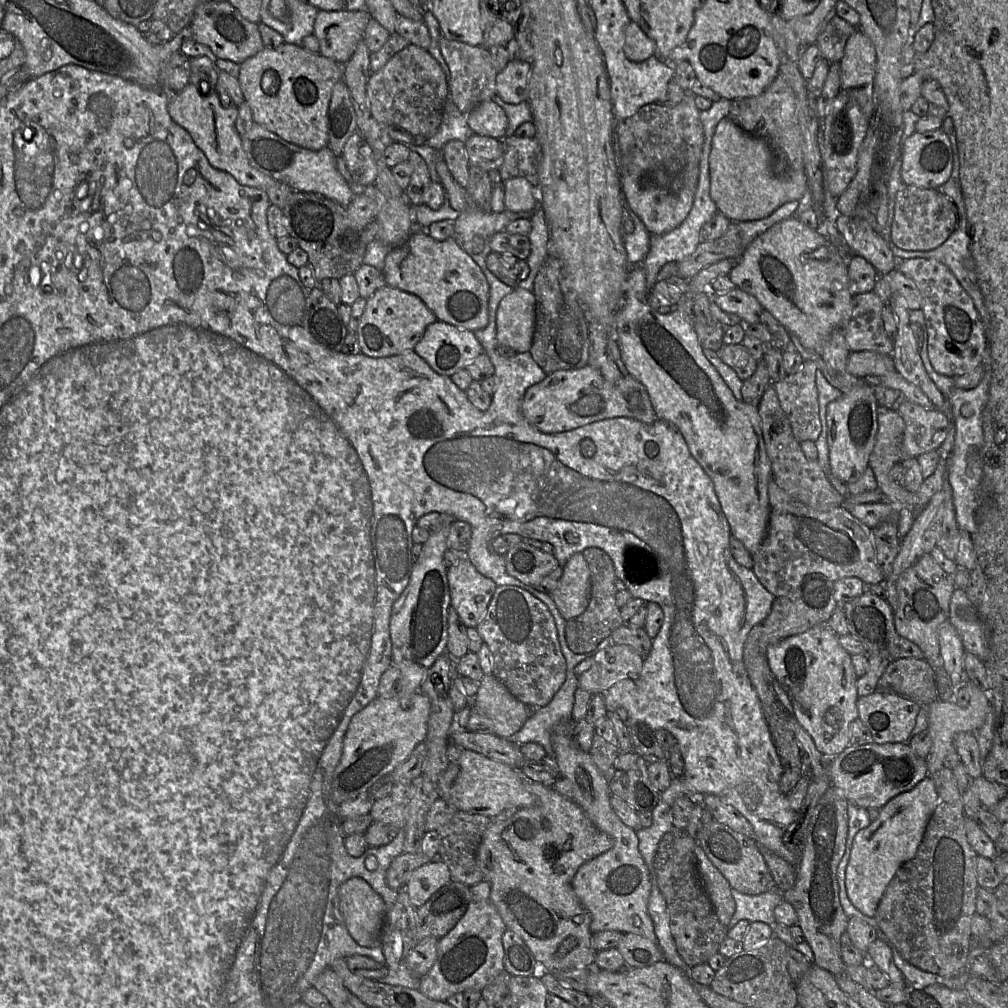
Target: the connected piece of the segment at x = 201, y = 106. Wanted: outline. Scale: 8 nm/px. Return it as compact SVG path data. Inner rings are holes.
M189 83L182 91L171 95L168 113L175 124L188 132L209 164L231 175L239 184L265 191L277 183L282 183L258 171L250 164L243 151L241 137L235 129L237 107L223 107L216 91L202 95L197 86Z

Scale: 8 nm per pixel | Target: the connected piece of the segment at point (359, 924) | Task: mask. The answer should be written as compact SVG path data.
M360 877L342 883L338 897L339 908L351 937L361 946L377 945L389 908L382 897Z

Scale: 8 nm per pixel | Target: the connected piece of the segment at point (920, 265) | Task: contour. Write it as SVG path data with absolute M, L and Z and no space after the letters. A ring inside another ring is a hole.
M929 258L900 260L895 269L912 279L923 297L927 354L933 369L943 376L956 378L984 363L987 355L985 327L972 298L952 272L941 262Z

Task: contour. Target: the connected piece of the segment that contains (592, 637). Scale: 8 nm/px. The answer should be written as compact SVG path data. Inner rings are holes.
M588 547L581 552L588 563L591 586L587 608L579 616L566 620L565 637L571 651L576 654L589 654L624 621L616 603L617 580L615 566L611 557L598 547Z

